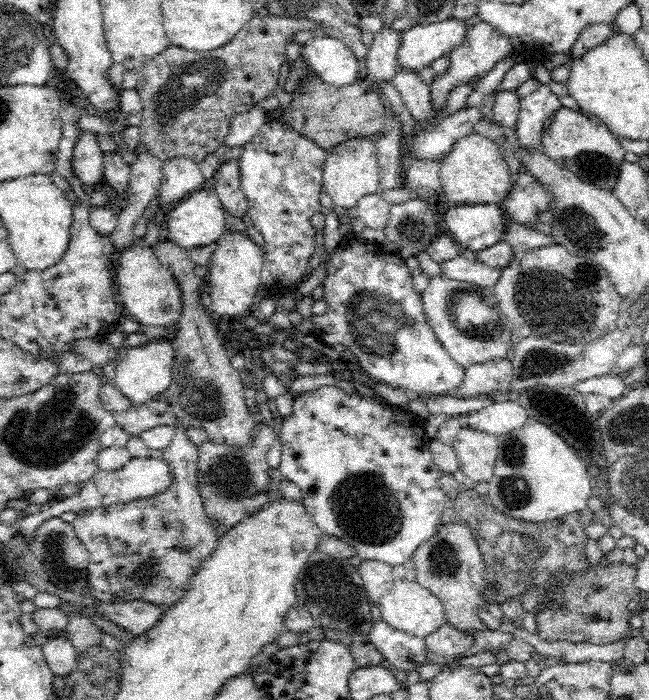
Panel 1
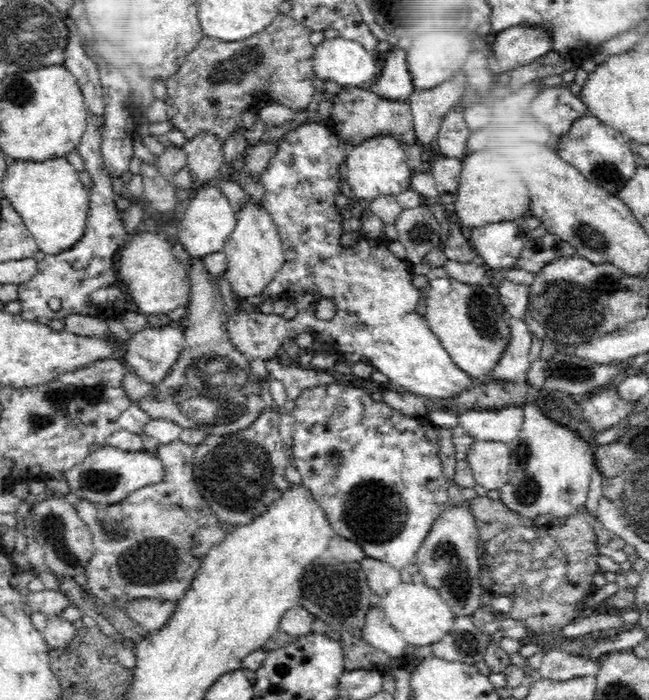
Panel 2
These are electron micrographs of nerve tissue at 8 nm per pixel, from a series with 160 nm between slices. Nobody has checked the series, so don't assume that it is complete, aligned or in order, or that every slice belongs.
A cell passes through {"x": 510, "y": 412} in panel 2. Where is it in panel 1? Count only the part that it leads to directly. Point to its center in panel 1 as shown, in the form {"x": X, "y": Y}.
{"x": 501, "y": 418}

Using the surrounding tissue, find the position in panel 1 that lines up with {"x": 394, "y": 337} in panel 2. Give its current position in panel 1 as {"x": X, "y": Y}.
{"x": 380, "y": 335}

